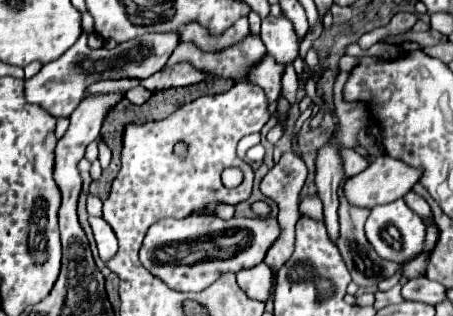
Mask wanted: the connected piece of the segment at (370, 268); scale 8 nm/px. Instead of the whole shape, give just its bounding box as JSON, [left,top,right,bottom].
[337,189,399,287]

